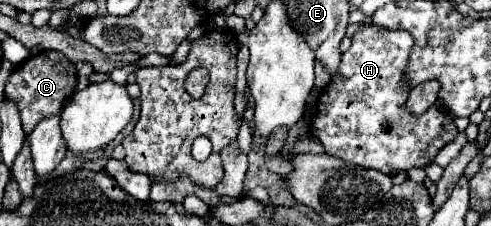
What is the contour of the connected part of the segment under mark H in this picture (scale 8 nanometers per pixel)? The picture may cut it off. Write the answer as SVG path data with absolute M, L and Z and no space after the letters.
M365 23L351 39L351 47L341 55L341 65L337 77L331 77L323 89L317 105L317 115L311 123L311 133L319 139L323 149L347 163L361 165L367 169L377 169L385 175L393 175L401 169L409 171L411 167L427 167L435 161L435 155L455 139L457 127L453 117L441 107L433 105L421 117L411 115L405 107L409 97L409 85L405 83L405 65L413 49L413 37L405 31L389 31Z

